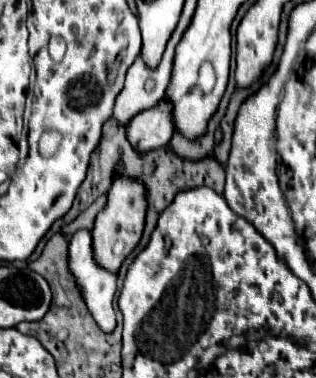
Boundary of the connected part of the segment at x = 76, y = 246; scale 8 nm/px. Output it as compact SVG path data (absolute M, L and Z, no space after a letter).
M78 230L72 240L70 240L70 248L68 248L68 270L80 290L80 296L86 304L86 308L90 310L92 318L96 320L96 324L100 326L102 332L112 332L116 328L116 316L114 316L114 292L116 292L116 274L104 272L94 260L92 260L92 236L88 230Z

